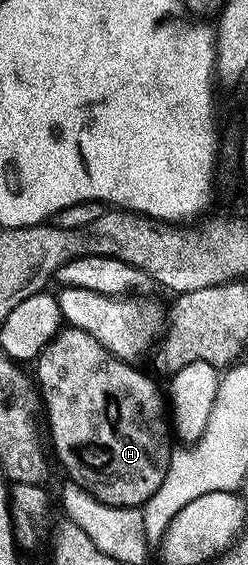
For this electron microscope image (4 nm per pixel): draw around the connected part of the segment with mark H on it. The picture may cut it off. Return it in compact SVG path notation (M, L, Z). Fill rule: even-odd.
M62 327L52 341L38 354L35 359L35 380L43 395L43 408L49 411L49 428L53 434L53 446L57 450L57 460L65 467L65 472L70 481L78 483L83 490L87 490L98 499L99 502L109 504L112 507L141 508L163 486L163 478L167 474L167 466L175 449L175 436L171 431L171 416L167 411L167 396L161 388L145 372L140 372L137 366L124 360L119 360L102 346L91 334L87 334L78 328Z

